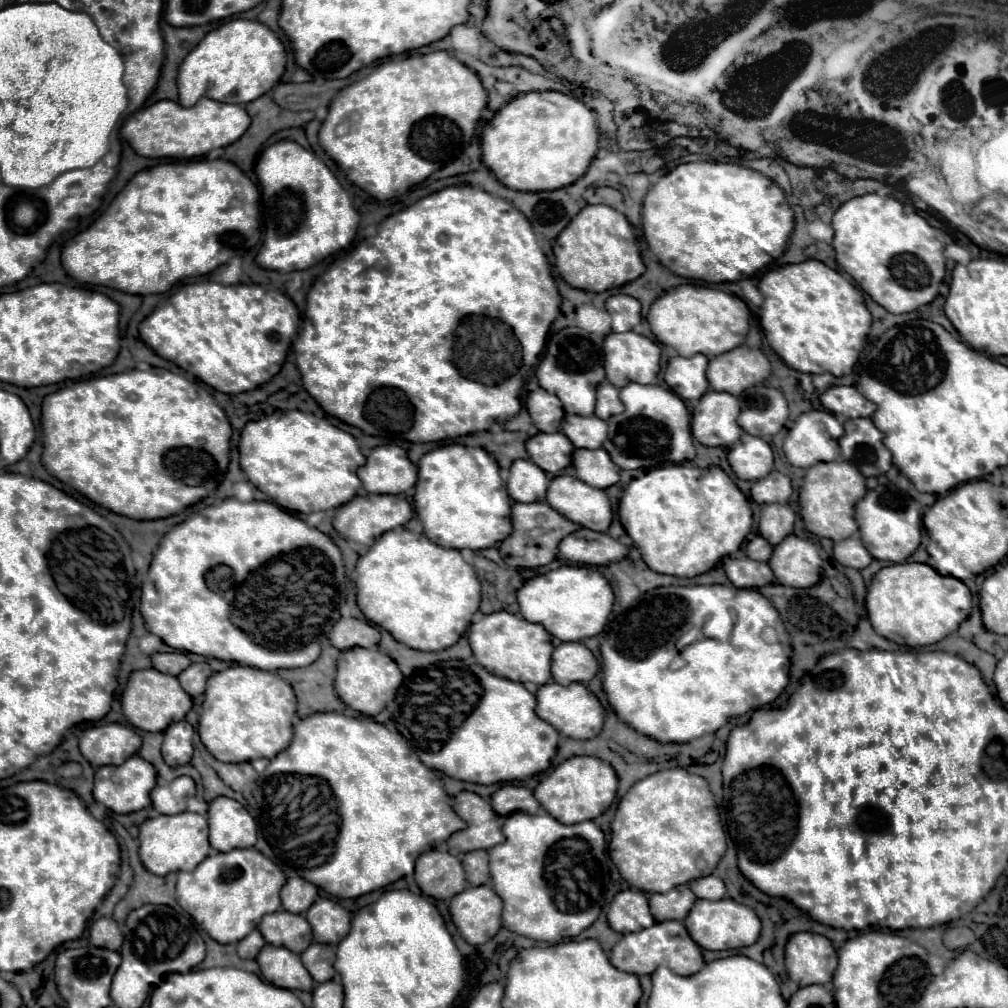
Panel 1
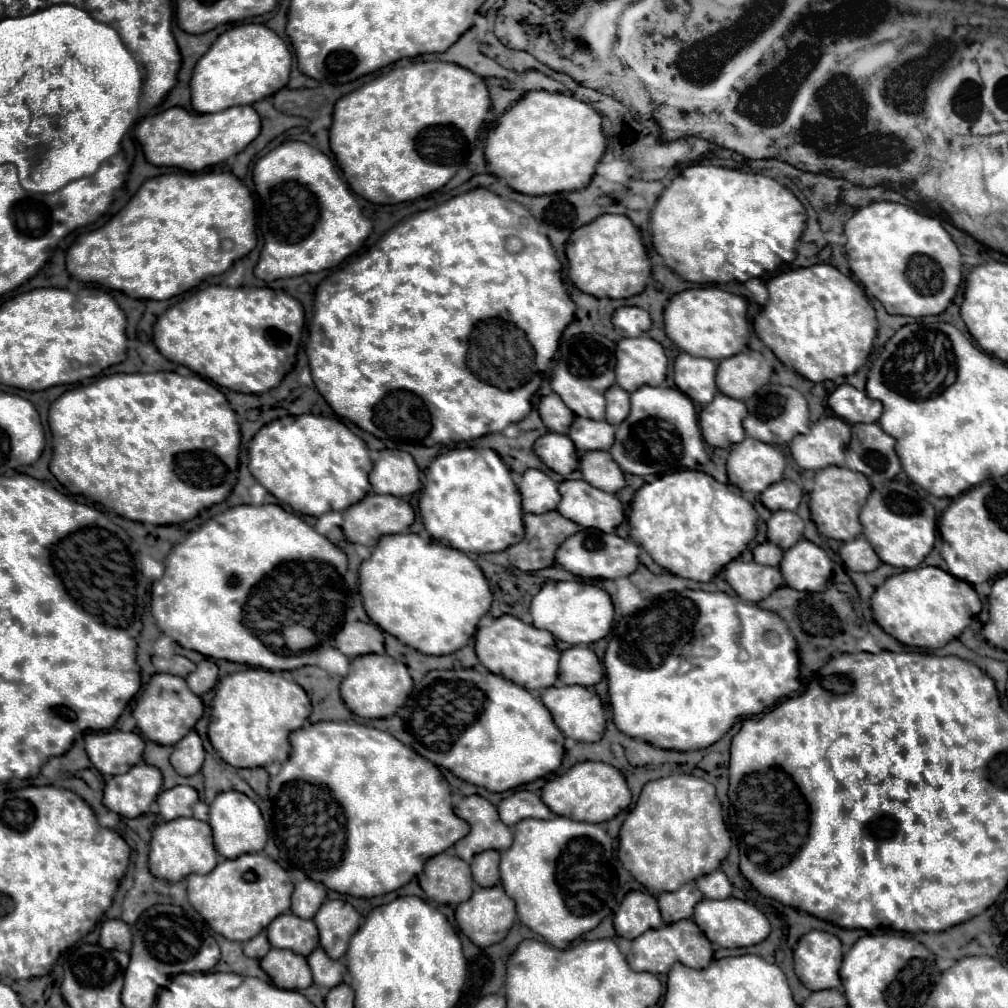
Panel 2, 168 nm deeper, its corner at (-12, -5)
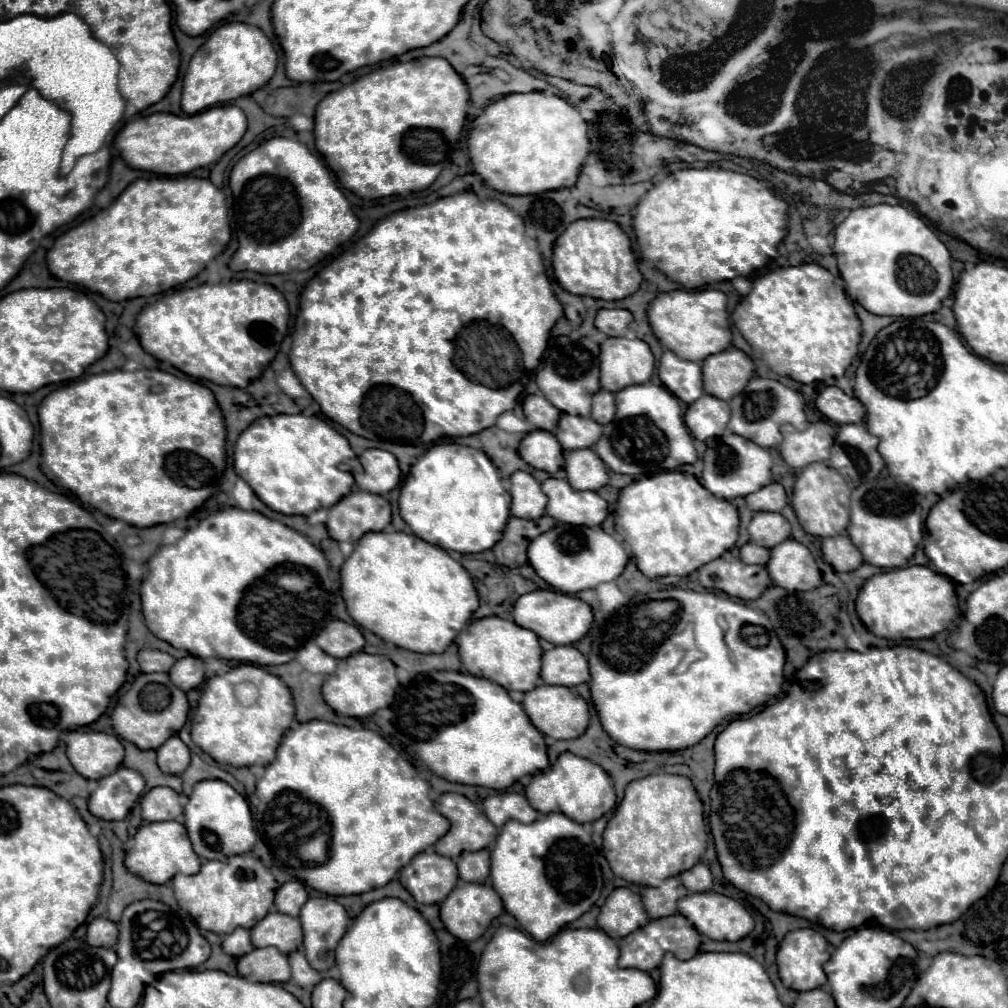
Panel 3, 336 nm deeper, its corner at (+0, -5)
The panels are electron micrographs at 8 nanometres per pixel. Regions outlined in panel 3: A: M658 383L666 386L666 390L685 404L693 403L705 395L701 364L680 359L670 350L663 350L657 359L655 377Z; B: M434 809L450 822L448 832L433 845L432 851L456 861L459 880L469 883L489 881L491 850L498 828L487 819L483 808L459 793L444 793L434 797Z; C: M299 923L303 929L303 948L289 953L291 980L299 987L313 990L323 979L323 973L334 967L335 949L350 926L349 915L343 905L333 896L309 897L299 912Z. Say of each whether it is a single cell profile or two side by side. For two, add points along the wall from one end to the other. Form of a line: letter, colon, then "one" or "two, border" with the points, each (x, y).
A: one
B: two, border (489, 848), (484, 847), (478, 850), (464, 851), (456, 860)
C: two, border (302, 949), (305, 959), (322, 974)

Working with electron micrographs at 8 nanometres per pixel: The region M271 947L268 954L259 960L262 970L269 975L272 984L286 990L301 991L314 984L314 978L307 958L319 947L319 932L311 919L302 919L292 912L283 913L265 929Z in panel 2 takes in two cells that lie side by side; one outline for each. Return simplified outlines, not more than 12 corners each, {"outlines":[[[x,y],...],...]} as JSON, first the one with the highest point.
{"outlines":[[[283,913],[265,929],[271,947],[308,958],[319,947],[311,919]],[[273,948],[259,962],[272,984],[314,984],[307,958]]]}

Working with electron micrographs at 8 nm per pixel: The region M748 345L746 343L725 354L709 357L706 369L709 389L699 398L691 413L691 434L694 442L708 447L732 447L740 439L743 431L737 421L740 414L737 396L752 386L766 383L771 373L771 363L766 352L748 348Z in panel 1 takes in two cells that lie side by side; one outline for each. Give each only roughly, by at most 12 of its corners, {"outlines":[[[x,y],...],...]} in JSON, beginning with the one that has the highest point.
{"outlines":[[[748,343],[709,357],[709,389],[740,396],[771,363]],[[708,389],[691,413],[694,442],[732,447],[737,396]]]}

